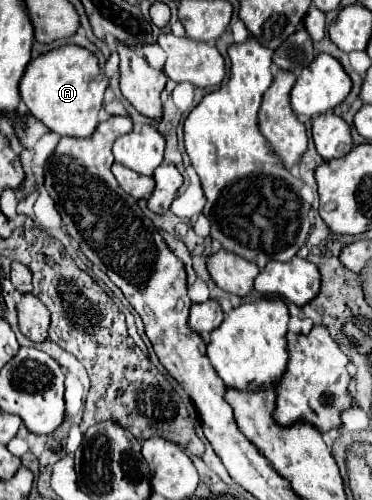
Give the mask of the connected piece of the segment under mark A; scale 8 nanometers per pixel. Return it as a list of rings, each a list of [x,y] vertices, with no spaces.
[[[65,44],[31,60],[21,76],[19,94],[31,114],[49,130],[61,136],[91,136],[97,128],[97,112],[103,106],[103,92],[109,86],[97,58],[87,48]]]

